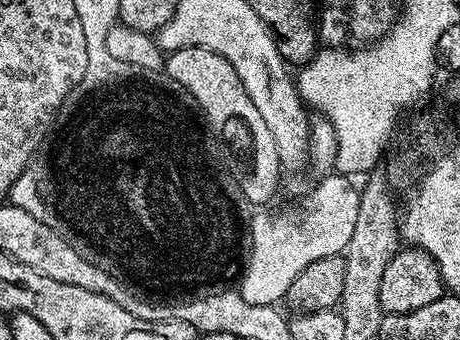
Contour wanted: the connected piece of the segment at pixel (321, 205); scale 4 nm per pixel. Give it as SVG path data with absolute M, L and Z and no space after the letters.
M329 173L298 203L279 211L259 213L249 225L249 250L238 291L255 305L275 305L290 294L297 275L317 259L340 256L348 247L360 211L360 190L346 174Z

